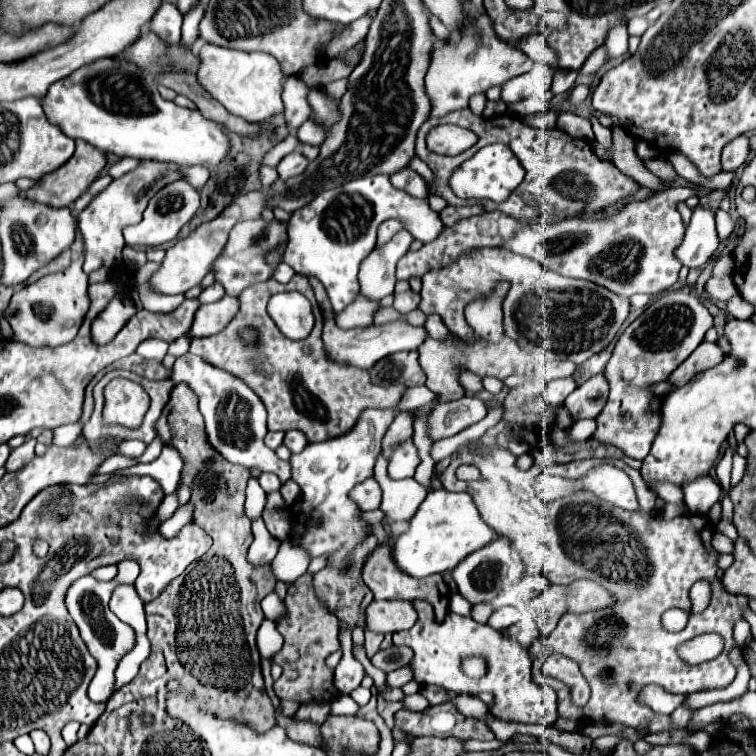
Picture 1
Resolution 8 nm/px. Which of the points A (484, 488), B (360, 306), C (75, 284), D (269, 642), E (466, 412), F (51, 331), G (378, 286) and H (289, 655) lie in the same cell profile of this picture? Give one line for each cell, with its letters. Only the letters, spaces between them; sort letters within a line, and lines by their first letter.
A
B
C F
D
E
G
H

